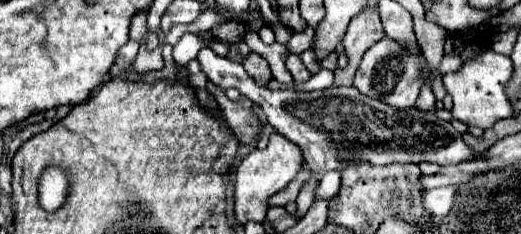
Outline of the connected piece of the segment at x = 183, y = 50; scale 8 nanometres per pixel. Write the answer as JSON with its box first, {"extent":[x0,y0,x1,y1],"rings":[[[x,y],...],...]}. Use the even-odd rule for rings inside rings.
{"extent":[173,34,207,66],"rings":[[[183,34],[181,40],[173,46],[173,60],[179,64],[179,66],[187,66],[187,62],[195,60],[197,52],[201,48],[205,48],[207,44],[195,36],[195,34]]]}

